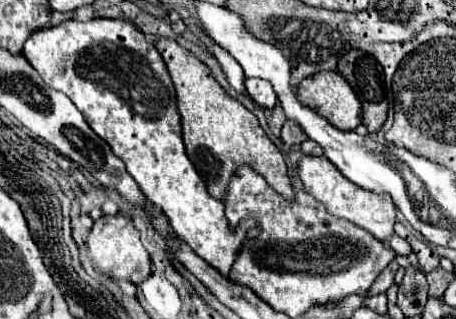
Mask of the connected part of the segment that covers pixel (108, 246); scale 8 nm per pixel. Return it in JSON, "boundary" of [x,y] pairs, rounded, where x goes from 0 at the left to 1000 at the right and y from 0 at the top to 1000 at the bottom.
{"boundary":[[[265,668],[226,674],[221,687],[213,687],[191,743],[191,774],[195,774],[195,806],[235,862],[248,862],[287,887],[309,887],[322,862],[331,862],[331,812],[322,781],[309,762],[309,730],[292,705],[292,693],[283,693]]]}

